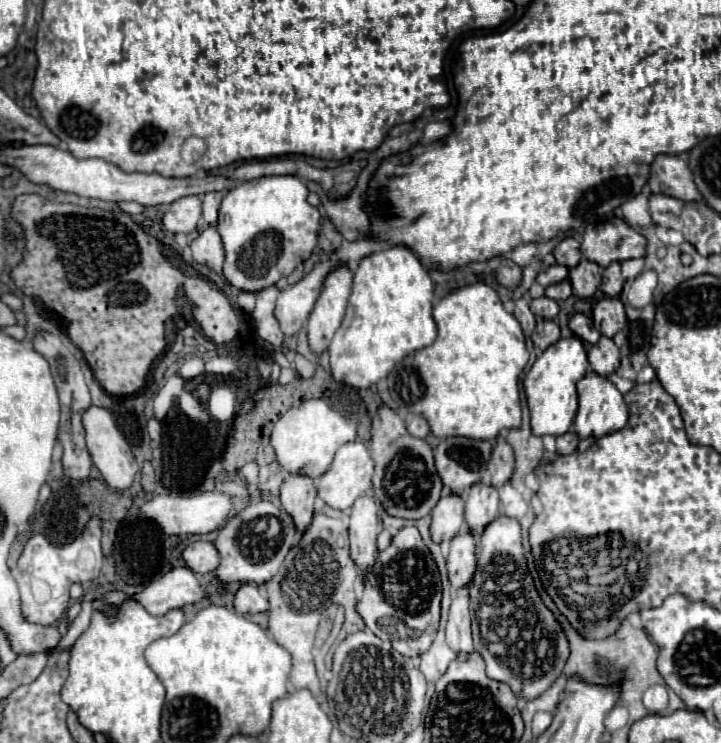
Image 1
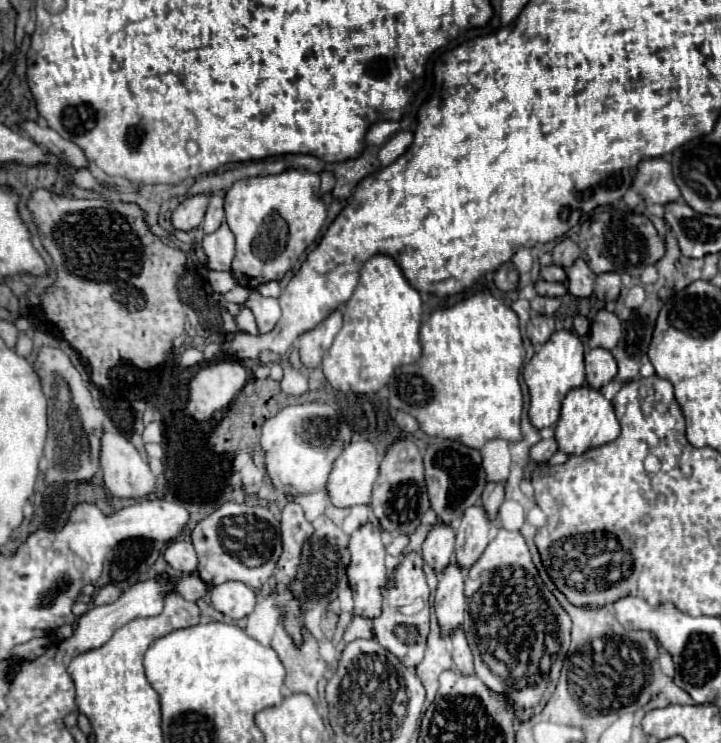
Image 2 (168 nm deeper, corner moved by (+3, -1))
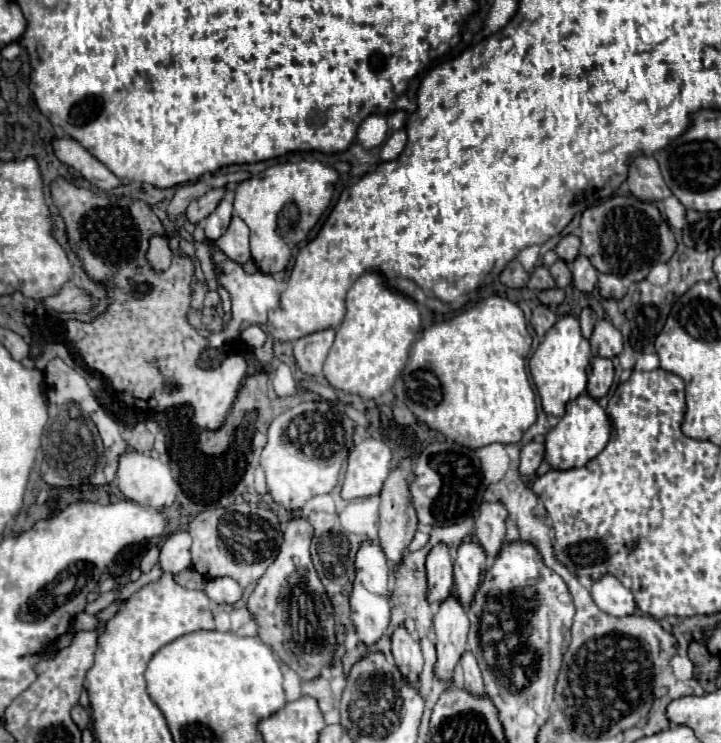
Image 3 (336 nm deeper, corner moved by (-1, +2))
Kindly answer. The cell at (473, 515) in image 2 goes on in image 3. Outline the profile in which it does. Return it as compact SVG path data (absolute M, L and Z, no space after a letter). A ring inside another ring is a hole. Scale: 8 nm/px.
M466 538L458 548L454 564L454 594L464 608L468 608L470 600L474 600L474 592L478 590L478 584L482 584L486 566L486 552L482 546L472 538Z

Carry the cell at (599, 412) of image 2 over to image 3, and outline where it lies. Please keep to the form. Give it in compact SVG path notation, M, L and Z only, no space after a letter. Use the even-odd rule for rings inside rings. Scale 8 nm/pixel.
M588 394L578 396L576 400L566 404L566 414L562 420L546 434L546 456L544 462L548 462L554 470L570 470L580 468L594 456L602 452L602 448L608 444L610 438L610 422L604 412L604 408L590 398Z

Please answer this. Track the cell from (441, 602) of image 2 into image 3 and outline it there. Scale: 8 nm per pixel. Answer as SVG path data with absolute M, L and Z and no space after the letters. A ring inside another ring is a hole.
M452 596L444 600L438 608L438 614L434 616L434 628L438 636L434 674L442 682L452 682L454 668L466 652L468 616L464 606Z

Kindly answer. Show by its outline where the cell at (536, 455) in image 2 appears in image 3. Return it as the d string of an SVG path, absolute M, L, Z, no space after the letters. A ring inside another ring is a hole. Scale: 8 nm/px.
M528 442L520 452L520 474L532 476L542 460L544 460L544 444Z

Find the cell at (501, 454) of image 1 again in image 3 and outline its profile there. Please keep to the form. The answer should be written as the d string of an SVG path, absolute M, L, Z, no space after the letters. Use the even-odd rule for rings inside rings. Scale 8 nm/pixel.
M500 502L494 504L482 504L480 514L476 518L476 540L484 548L486 556L496 556L502 550L504 538L506 538L506 508Z

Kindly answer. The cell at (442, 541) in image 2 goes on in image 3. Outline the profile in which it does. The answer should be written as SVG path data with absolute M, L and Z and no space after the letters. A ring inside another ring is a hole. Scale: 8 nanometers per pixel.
M438 544L430 550L426 558L426 572L428 572L426 600L434 606L446 600L446 596L452 594L452 586L454 586L452 556L444 544Z

